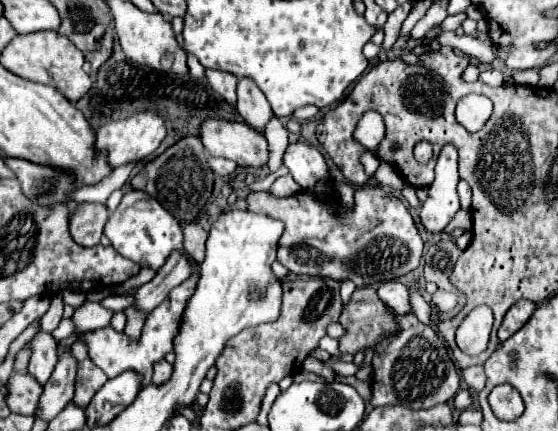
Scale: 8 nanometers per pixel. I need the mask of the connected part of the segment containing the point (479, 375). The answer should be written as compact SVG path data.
M472 366L472 368L464 370L462 372L462 380L466 382L466 386L468 386L470 392L480 392L484 388L484 382L486 382L484 368L482 366Z

